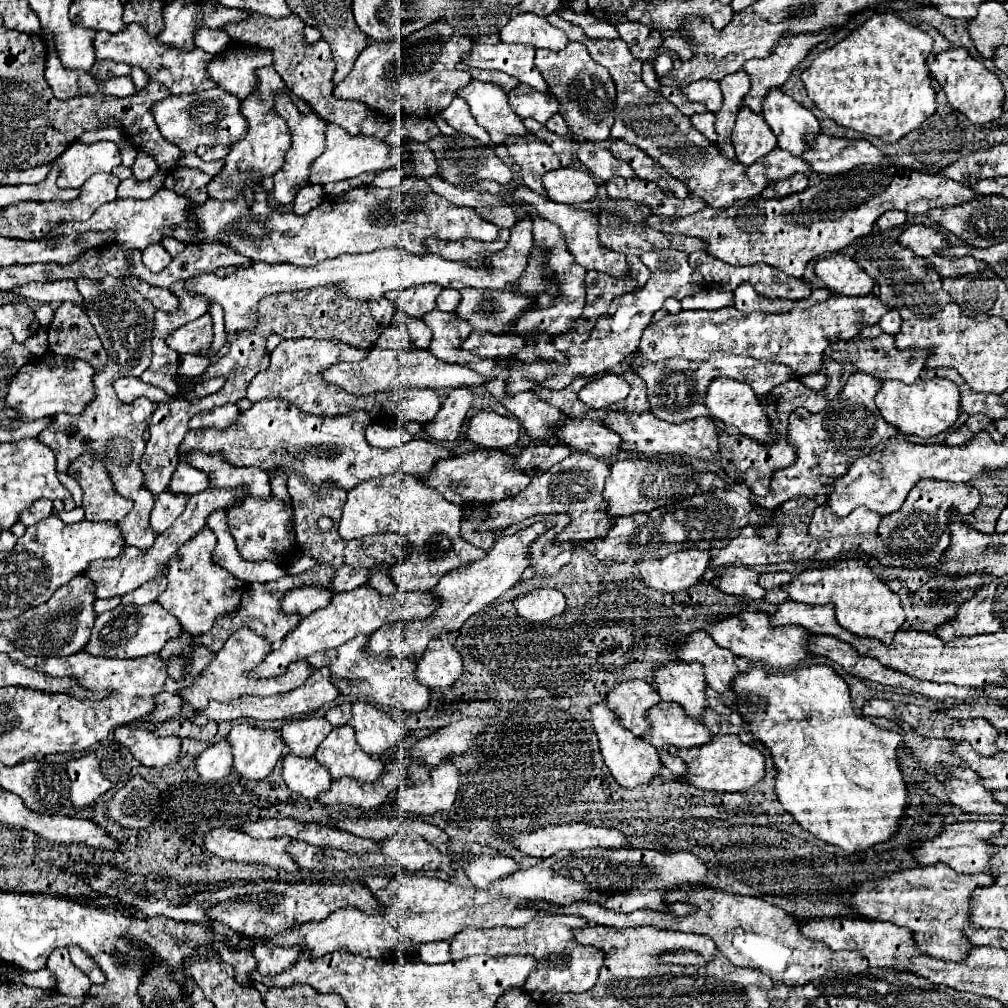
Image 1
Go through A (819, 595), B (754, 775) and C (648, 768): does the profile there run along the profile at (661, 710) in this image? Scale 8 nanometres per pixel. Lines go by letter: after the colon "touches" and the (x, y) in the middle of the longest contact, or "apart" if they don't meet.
A: apart
B: touches (684, 762)
C: touches (654, 748)

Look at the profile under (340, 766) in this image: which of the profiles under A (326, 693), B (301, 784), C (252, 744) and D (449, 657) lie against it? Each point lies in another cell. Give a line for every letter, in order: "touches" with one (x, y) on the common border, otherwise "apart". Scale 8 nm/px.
A: apart
B: touches (324, 766)
C: apart
D: apart

